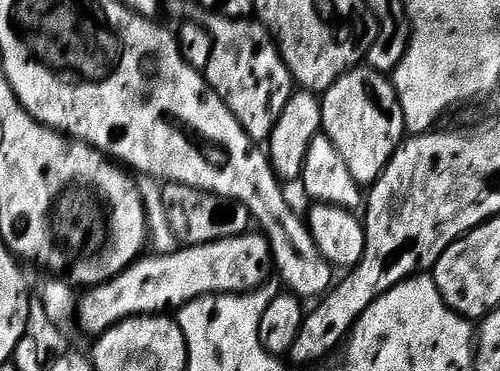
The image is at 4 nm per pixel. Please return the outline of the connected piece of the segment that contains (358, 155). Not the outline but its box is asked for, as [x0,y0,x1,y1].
[320,68,406,188]

